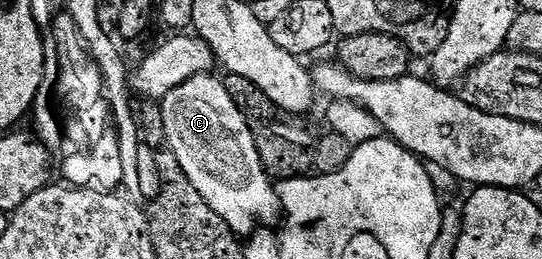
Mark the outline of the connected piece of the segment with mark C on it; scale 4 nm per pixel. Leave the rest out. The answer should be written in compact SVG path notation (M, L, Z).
M215 74L189 78L189 82L177 86L177 90L163 97L161 107L167 139L166 147L177 158L189 182L197 186L197 194L201 194L201 198L209 202L212 210L231 227L232 232L247 238L260 226L274 225L271 223L275 219L275 223L280 219L281 205L276 185L272 177L267 175L265 166L257 154L255 139L249 130L247 119L243 117L243 111L233 102L222 79L218 80Z

